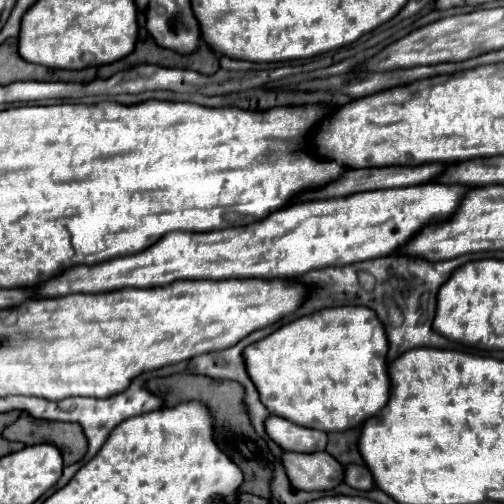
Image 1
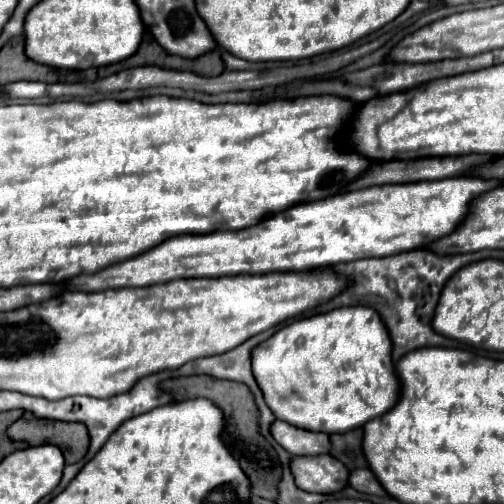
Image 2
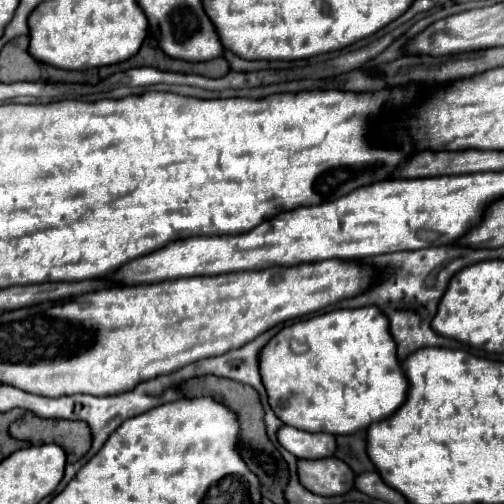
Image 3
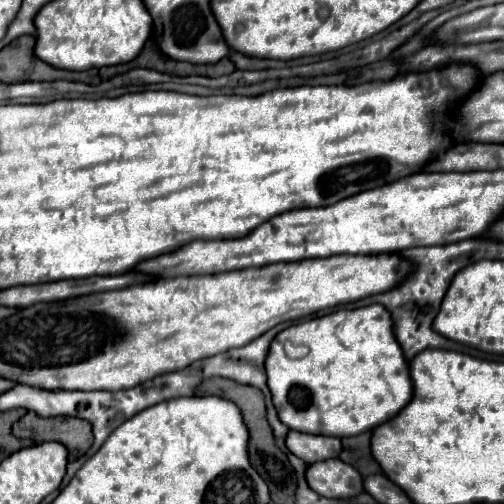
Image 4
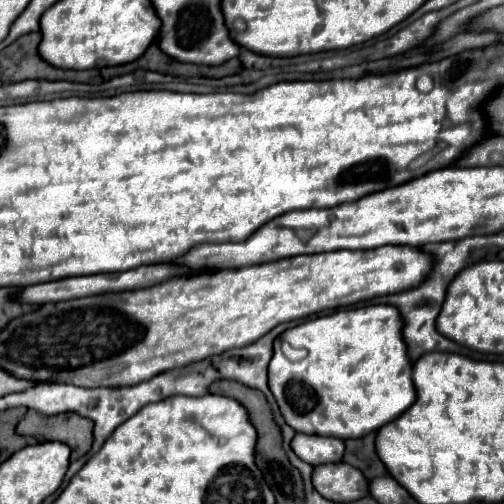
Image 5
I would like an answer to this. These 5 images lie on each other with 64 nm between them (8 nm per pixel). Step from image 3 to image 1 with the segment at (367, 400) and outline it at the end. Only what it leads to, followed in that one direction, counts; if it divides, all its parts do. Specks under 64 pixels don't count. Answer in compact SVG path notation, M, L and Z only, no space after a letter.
M364 306L322 308L308 316L296 318L270 336L244 348L244 364L254 382L262 404L274 416L284 416L294 424L322 432L342 432L362 426L370 416L380 412L390 398L390 378L386 370L386 332L376 314Z

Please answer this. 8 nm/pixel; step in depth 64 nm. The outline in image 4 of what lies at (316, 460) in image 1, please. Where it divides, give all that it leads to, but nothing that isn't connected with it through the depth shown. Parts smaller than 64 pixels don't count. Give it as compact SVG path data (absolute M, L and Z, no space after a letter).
M340 458L306 466L306 482L324 498L350 498L362 492L362 476Z

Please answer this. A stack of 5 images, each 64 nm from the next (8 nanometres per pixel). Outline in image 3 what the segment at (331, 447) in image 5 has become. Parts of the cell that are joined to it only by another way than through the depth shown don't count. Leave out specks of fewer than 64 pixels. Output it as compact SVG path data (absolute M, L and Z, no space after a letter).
M284 424L278 428L276 436L278 436L280 446L284 446L296 458L316 460L316 458L334 456L336 452L336 440L332 434L326 434L326 432L312 434L312 432L304 432L304 430Z

